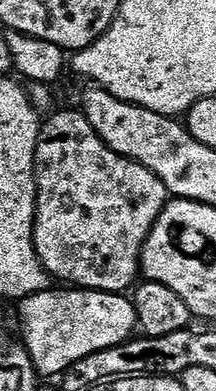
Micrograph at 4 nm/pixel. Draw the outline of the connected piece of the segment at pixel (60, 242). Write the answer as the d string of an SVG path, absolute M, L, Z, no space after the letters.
M58 110L55 111L53 115L54 114L55 116L52 117L47 124L45 121L45 123L41 125L38 134L36 154L34 155L34 181L38 187L38 205L36 206L36 214L34 215L34 245L36 246L36 254L51 277L63 285L73 286L75 288L91 288L97 292L129 293L140 280L142 247L144 246L144 242L148 238L148 234L152 230L156 218L160 218L164 206L168 203L166 186L152 170L137 164L136 161L132 161L128 157L114 153L113 150L101 140L100 134L96 134L96 130L92 128L88 122L88 118L82 115L81 111Z

